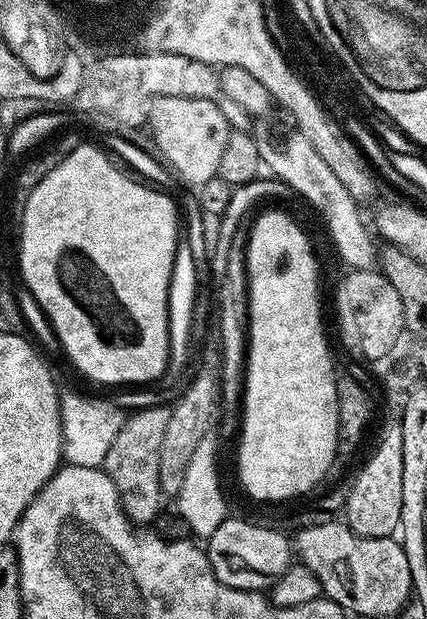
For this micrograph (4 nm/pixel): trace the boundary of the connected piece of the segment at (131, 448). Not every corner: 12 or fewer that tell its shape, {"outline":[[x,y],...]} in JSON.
{"outline":[[172,407],[129,414],[102,469],[136,525],[166,499],[158,464]]}

